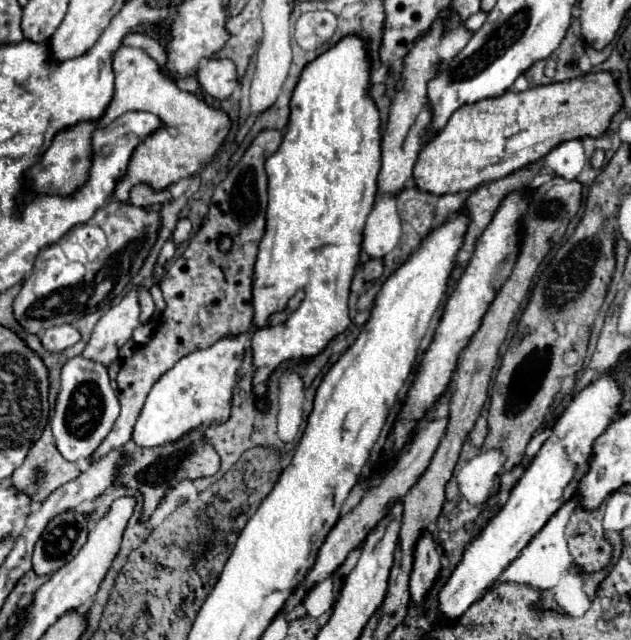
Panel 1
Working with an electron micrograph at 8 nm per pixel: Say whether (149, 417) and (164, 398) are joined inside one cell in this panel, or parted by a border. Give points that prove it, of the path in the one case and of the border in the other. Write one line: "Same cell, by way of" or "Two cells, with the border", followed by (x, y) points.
Same cell, by way of (162, 415)

